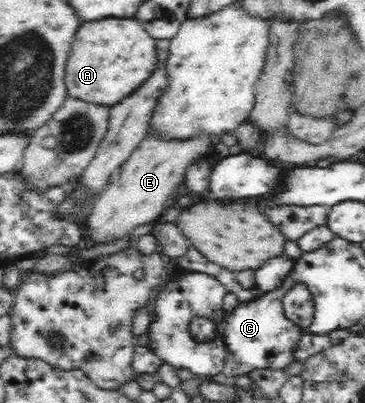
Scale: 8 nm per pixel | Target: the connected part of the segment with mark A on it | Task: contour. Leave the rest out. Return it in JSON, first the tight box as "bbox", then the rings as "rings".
{"bbox":[67,19,159,105],"rings":[[[105,19],[81,25],[67,61],[67,89],[71,97],[97,105],[117,105],[129,97],[159,67],[157,41],[133,19]]]}

